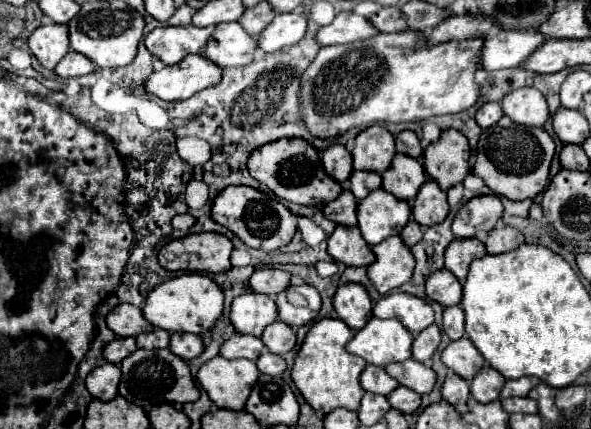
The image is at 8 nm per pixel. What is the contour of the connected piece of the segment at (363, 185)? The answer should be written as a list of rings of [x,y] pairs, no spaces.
[[[353,170],[349,182],[351,182],[351,192],[355,194],[355,198],[361,200],[361,198],[365,198],[365,194],[369,194],[369,190],[381,188],[381,174],[373,174],[373,172],[365,172],[365,170]]]

